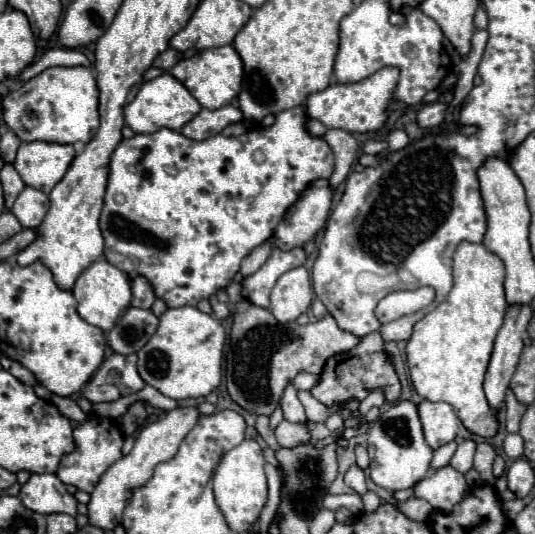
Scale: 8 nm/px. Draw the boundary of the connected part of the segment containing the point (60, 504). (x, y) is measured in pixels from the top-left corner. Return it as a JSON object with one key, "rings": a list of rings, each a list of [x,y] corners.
{"rings":[[[31,474],[31,478],[21,486],[19,498],[25,508],[39,514],[77,514],[75,496],[65,490],[65,484],[57,480],[55,474]]]}

